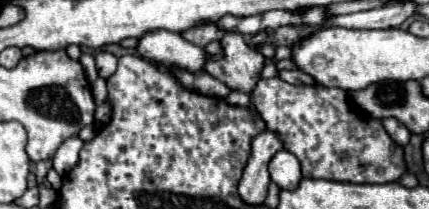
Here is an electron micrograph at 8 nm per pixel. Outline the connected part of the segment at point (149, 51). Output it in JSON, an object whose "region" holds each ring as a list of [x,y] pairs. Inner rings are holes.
{"region":[[[150,31],[138,39],[136,51],[154,63],[178,65],[190,73],[204,69],[204,49],[172,31]]]}

